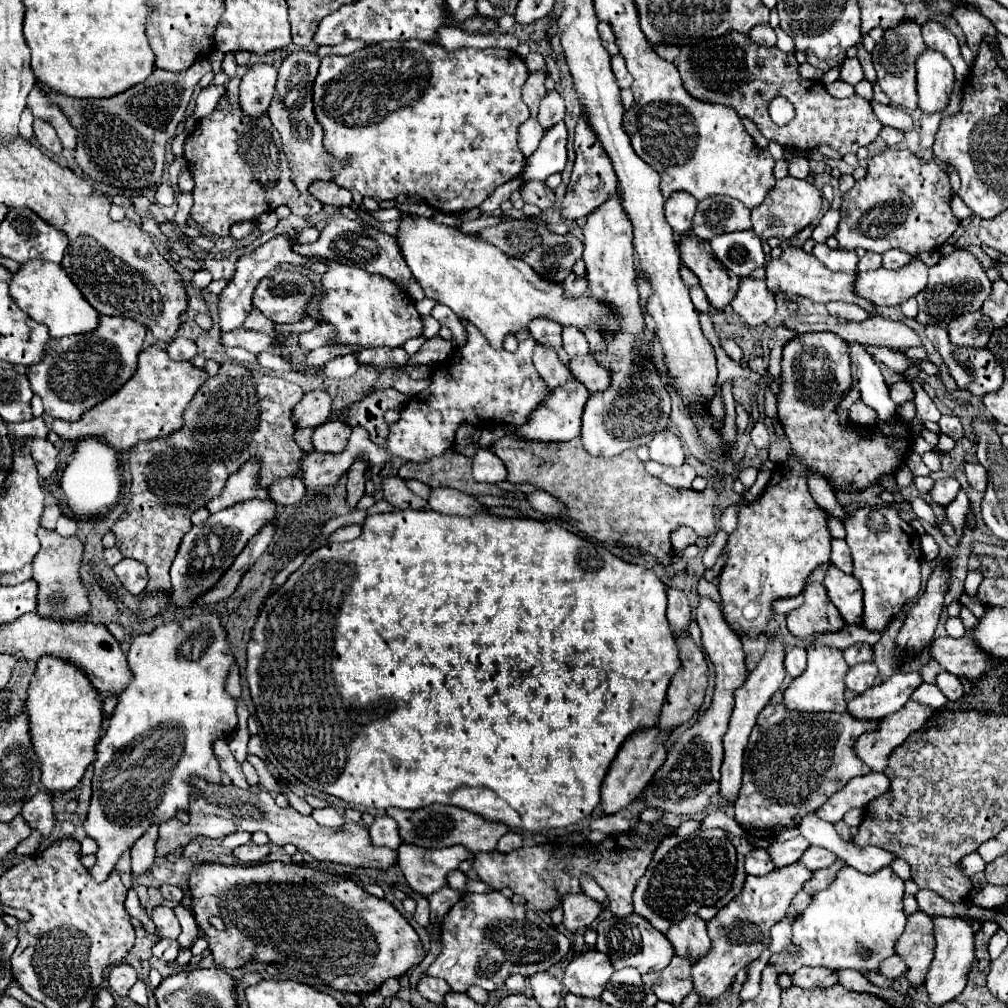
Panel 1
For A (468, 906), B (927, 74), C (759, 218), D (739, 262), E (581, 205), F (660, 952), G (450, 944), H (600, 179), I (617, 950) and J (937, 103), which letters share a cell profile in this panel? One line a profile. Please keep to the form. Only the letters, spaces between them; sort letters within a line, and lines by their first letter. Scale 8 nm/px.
A G
B J
C
D
E H
F I

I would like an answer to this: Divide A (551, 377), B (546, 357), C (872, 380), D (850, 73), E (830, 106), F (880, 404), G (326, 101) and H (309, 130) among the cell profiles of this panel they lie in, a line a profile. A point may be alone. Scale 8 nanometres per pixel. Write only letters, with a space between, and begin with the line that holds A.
A B
C F
D
E
G
H

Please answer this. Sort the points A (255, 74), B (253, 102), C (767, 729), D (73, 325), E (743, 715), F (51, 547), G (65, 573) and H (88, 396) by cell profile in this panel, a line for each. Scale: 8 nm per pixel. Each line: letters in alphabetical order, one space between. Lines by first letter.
A B
C
D
E
F G
H

